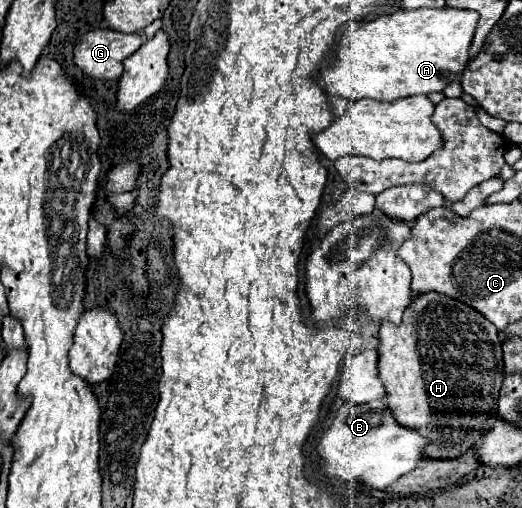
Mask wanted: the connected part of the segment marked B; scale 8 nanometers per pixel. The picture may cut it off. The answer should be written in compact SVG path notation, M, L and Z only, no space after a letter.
M373 400L361 406L343 404L331 426L321 434L321 438L317 438L315 444L321 474L343 482L361 482L373 490L383 490L419 466L427 440L419 432L399 426L383 400Z

